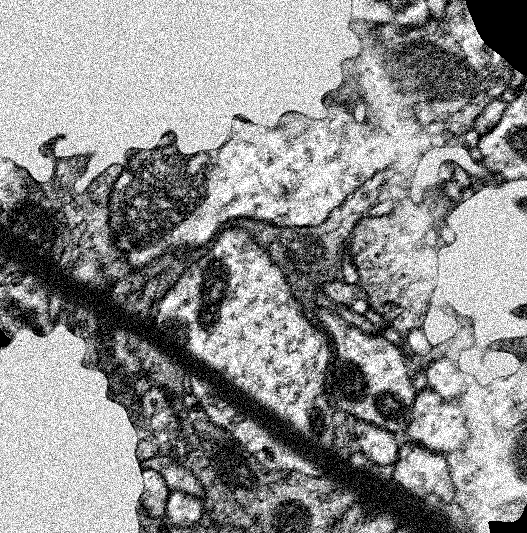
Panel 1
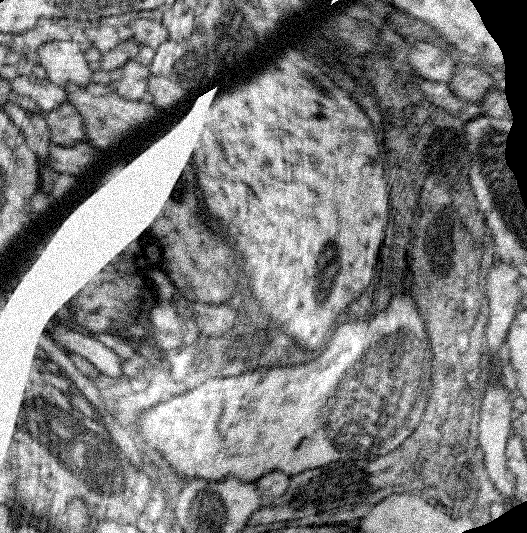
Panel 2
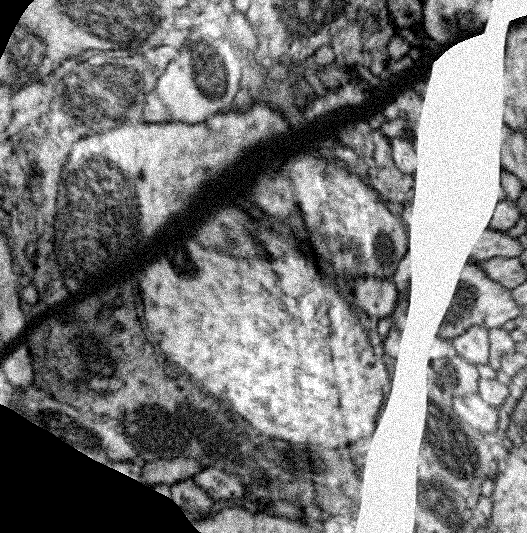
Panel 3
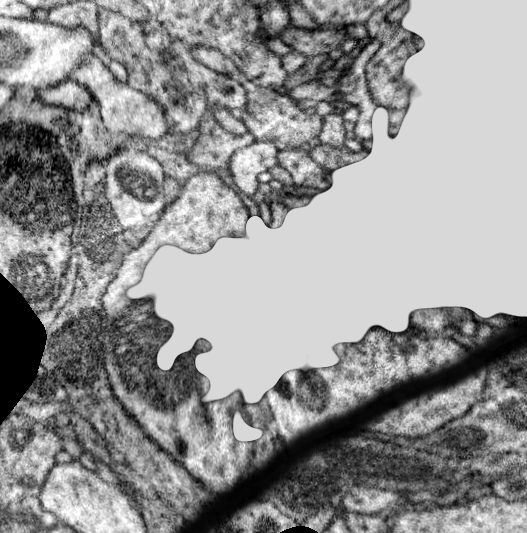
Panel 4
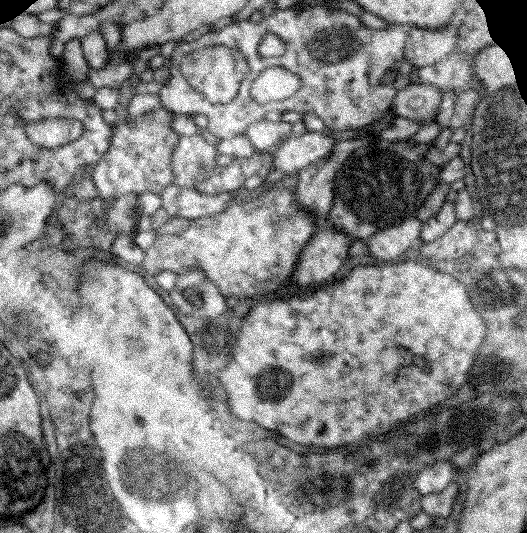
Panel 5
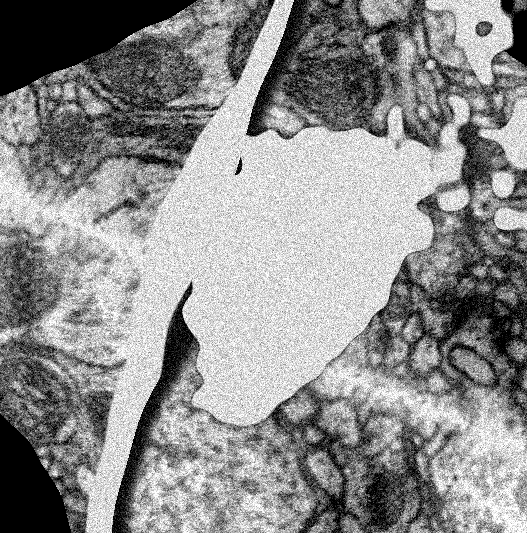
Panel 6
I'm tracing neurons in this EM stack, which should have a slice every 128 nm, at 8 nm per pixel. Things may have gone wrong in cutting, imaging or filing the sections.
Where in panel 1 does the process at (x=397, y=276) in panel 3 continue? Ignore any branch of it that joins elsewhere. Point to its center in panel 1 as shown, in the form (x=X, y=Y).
(x=418, y=473)

